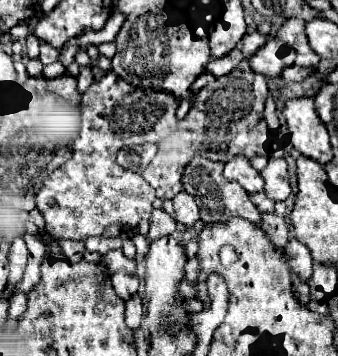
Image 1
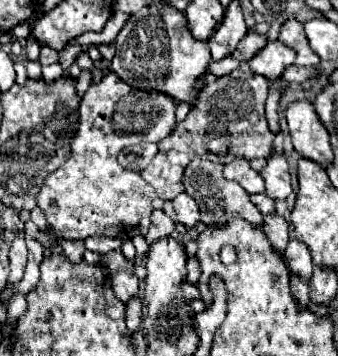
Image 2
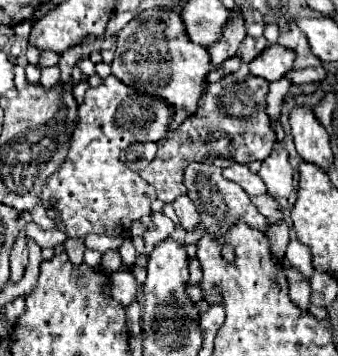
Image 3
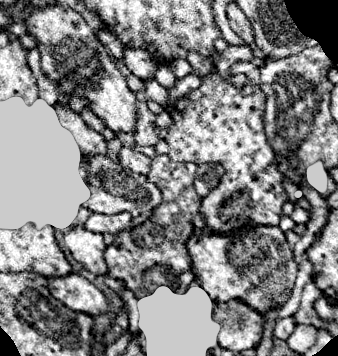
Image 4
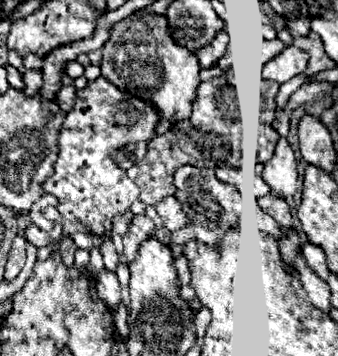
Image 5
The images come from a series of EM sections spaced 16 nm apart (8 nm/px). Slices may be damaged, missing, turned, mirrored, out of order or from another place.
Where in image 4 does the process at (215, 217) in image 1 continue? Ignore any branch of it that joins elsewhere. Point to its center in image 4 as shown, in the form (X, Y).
(110, 188)

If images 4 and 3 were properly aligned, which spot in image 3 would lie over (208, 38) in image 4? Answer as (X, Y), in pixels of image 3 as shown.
(53, 266)

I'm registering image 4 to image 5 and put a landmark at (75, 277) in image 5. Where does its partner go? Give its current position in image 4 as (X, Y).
(174, 50)

